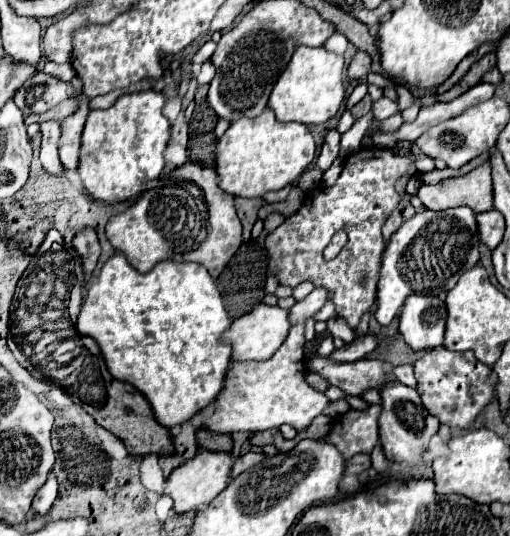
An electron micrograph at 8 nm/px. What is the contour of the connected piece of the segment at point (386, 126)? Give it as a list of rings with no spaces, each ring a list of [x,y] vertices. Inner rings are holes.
[[[397,113],[397,115],[393,115],[393,117],[385,119],[385,121],[381,121],[379,129],[383,133],[393,133],[393,131],[397,131],[397,129],[401,127],[401,123],[403,123],[403,119],[401,119],[401,115]]]

